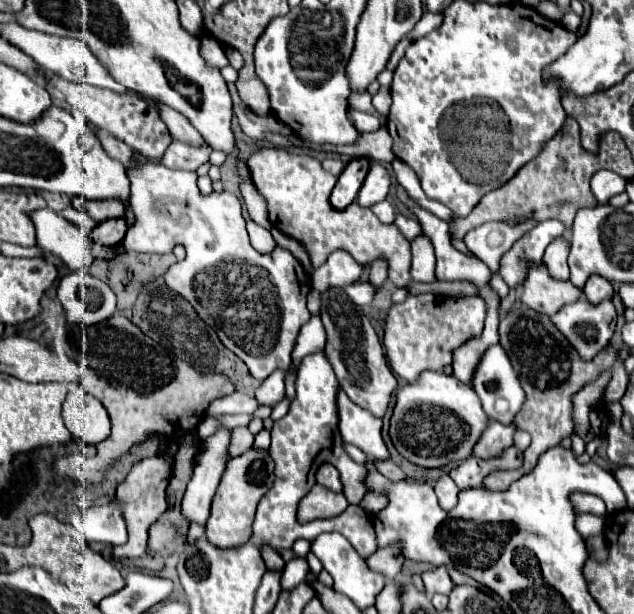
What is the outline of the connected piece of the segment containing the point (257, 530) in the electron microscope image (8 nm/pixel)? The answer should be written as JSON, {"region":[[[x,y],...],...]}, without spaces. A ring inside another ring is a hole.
{"region":[[[324,350],[308,354],[300,362],[296,378],[296,396],[290,404],[290,410],[284,418],[276,420],[272,426],[270,456],[276,462],[276,482],[260,500],[256,510],[250,536],[250,542],[256,548],[270,546],[276,552],[280,552],[292,548],[292,544],[298,538],[312,542],[316,536],[324,532],[340,532],[358,550],[358,554],[362,554],[362,558],[368,558],[378,548],[370,514],[360,506],[354,506],[359,505],[368,492],[364,482],[367,470],[364,464],[354,462],[344,450],[344,442],[338,432],[338,404],[336,404],[338,388],[340,384]],[[317,456],[326,456],[326,462],[334,464],[338,469],[343,480],[343,494],[352,506],[348,506],[342,512],[342,516],[300,524],[296,520],[296,504],[300,502],[302,494],[306,494],[316,484]]]}

